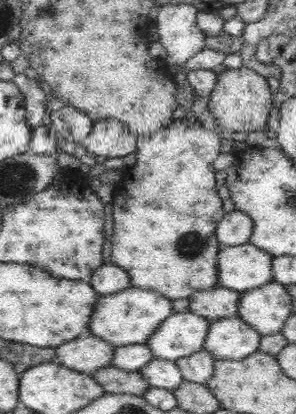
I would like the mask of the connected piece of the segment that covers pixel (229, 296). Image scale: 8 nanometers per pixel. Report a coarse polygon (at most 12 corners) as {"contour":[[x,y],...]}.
{"contour":[[219,285],[188,299],[210,320],[239,315],[243,292]]}

